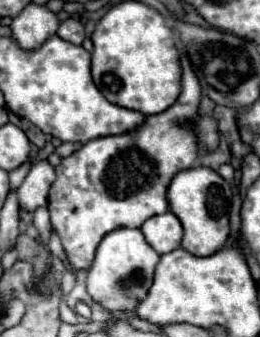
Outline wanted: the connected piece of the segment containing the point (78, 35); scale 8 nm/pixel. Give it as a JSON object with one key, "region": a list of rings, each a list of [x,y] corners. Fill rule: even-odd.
{"region":[[[67,18],[67,20],[61,22],[61,26],[57,30],[57,36],[61,36],[63,40],[79,46],[83,42],[83,38],[85,38],[85,28],[77,18]]]}

